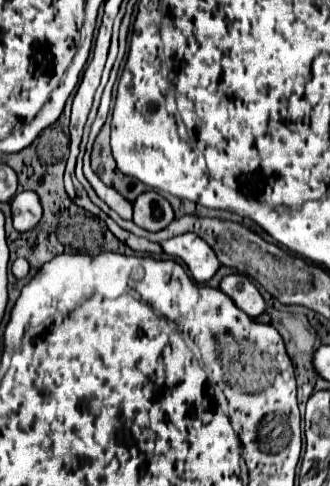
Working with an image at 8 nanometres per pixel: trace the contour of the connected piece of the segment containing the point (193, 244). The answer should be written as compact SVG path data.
M188 232L172 240L164 240L160 242L160 246L164 248L166 254L182 258L196 282L202 282L202 284L208 282L220 268L216 254L198 234Z

